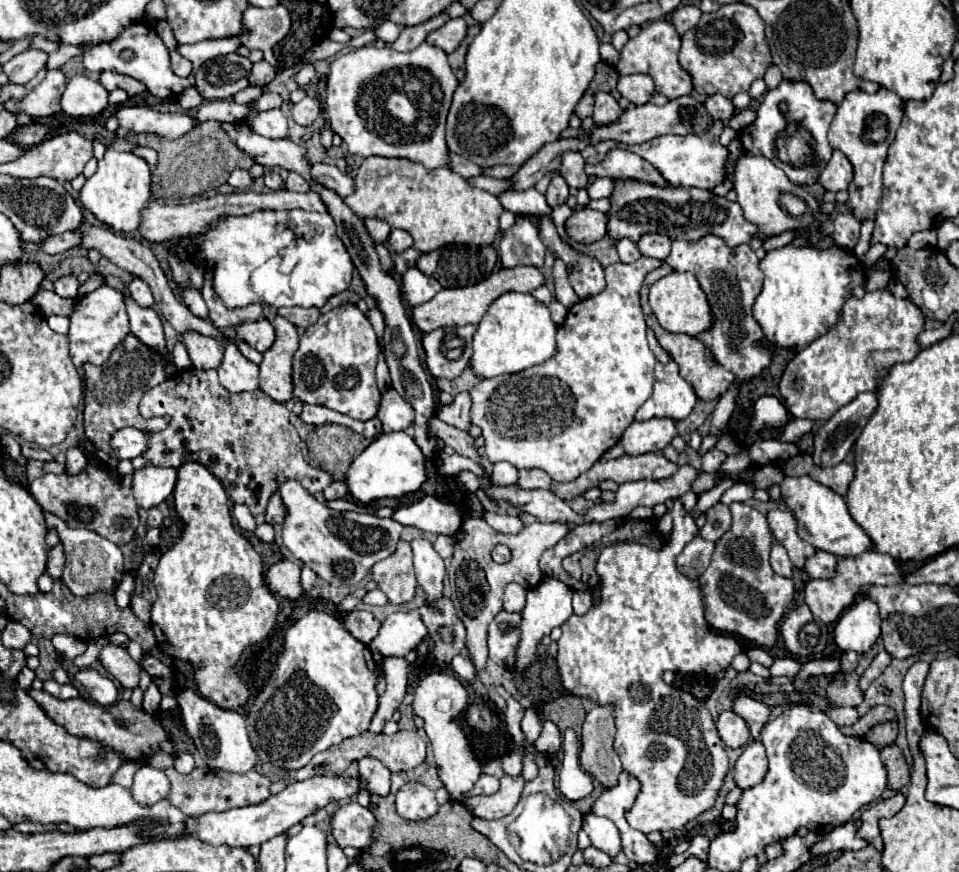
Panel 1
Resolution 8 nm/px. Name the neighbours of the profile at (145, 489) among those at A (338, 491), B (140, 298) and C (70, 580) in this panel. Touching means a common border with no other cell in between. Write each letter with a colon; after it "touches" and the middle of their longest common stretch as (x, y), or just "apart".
A: apart
B: apart
C: apart

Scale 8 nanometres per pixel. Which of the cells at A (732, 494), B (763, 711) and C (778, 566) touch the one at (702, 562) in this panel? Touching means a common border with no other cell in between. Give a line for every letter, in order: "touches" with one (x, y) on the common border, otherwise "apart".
A: apart
B: apart
C: apart

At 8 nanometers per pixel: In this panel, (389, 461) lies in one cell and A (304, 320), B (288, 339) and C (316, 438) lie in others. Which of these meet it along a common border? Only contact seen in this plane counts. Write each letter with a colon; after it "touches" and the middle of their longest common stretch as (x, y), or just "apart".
A: apart
B: apart
C: touches (353, 460)

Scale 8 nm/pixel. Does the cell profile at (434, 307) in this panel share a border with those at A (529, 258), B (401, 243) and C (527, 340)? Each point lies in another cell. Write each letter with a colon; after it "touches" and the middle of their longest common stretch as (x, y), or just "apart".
A: touches (521, 265)
B: apart
C: touches (497, 298)

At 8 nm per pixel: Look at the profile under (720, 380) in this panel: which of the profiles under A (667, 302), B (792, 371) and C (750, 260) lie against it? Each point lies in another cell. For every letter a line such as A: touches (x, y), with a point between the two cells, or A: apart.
A: touches (654, 313)
B: apart
C: touches (715, 358)

